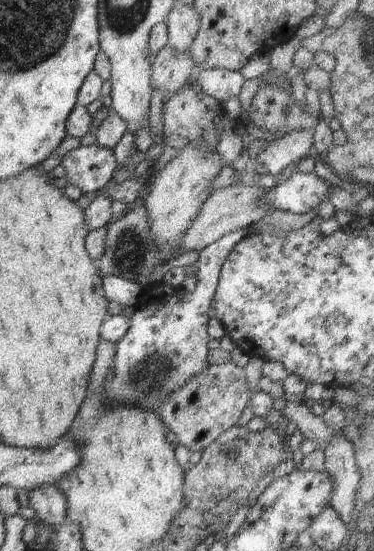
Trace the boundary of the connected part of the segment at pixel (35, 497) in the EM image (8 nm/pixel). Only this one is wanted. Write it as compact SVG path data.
M56 485L35 487L29 491L28 497L29 508L35 511L35 519L40 519L55 528L68 522L67 499Z

